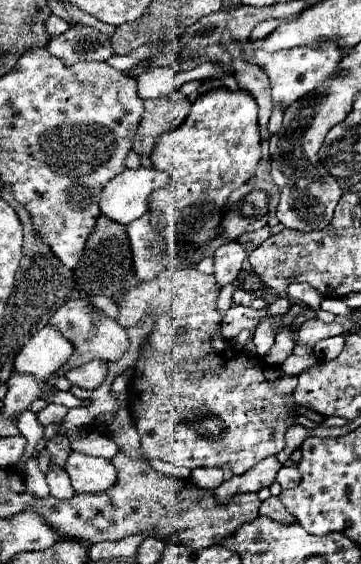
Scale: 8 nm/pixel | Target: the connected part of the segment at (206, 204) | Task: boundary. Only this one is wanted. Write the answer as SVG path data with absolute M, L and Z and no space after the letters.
M210 91L192 103L190 115L176 131L168 131L158 139L150 161L154 169L168 173L170 183L152 191L148 207L164 217L156 227L162 237L166 237L166 227L172 227L176 241L200 249L220 235L230 193L256 173L262 159L256 115L258 105L248 91Z

